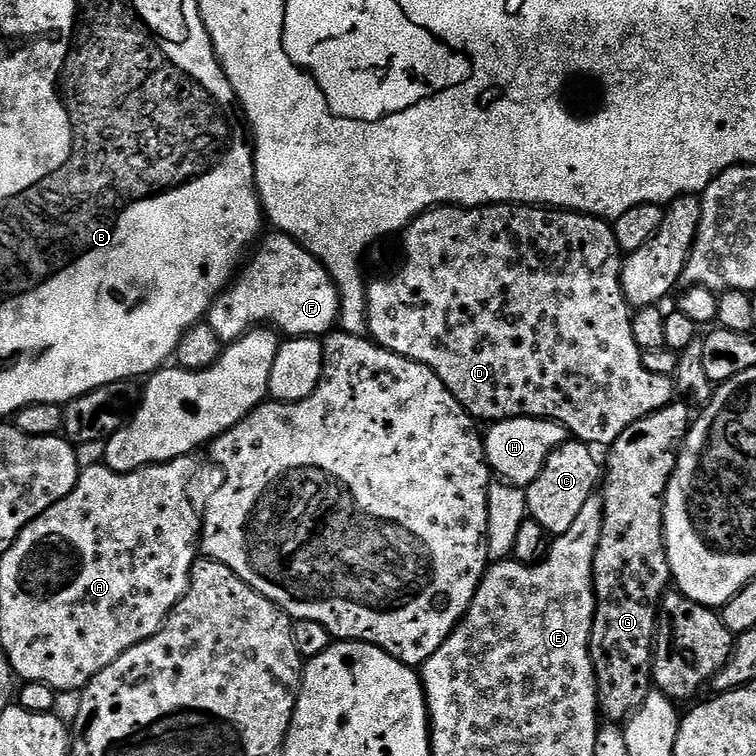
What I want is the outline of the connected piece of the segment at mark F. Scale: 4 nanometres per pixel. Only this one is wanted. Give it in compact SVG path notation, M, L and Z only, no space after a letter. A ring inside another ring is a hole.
M275 230L269 233L269 236L264 234L259 237L251 253L252 261L250 256L231 285L210 306L206 322L210 330L218 334L221 342L241 340L252 329L261 326L271 326L277 333L288 338L323 338L337 327L340 319L340 291L336 289L326 266L322 266L322 262L318 262L318 258L314 258L314 254L307 252L292 236Z

